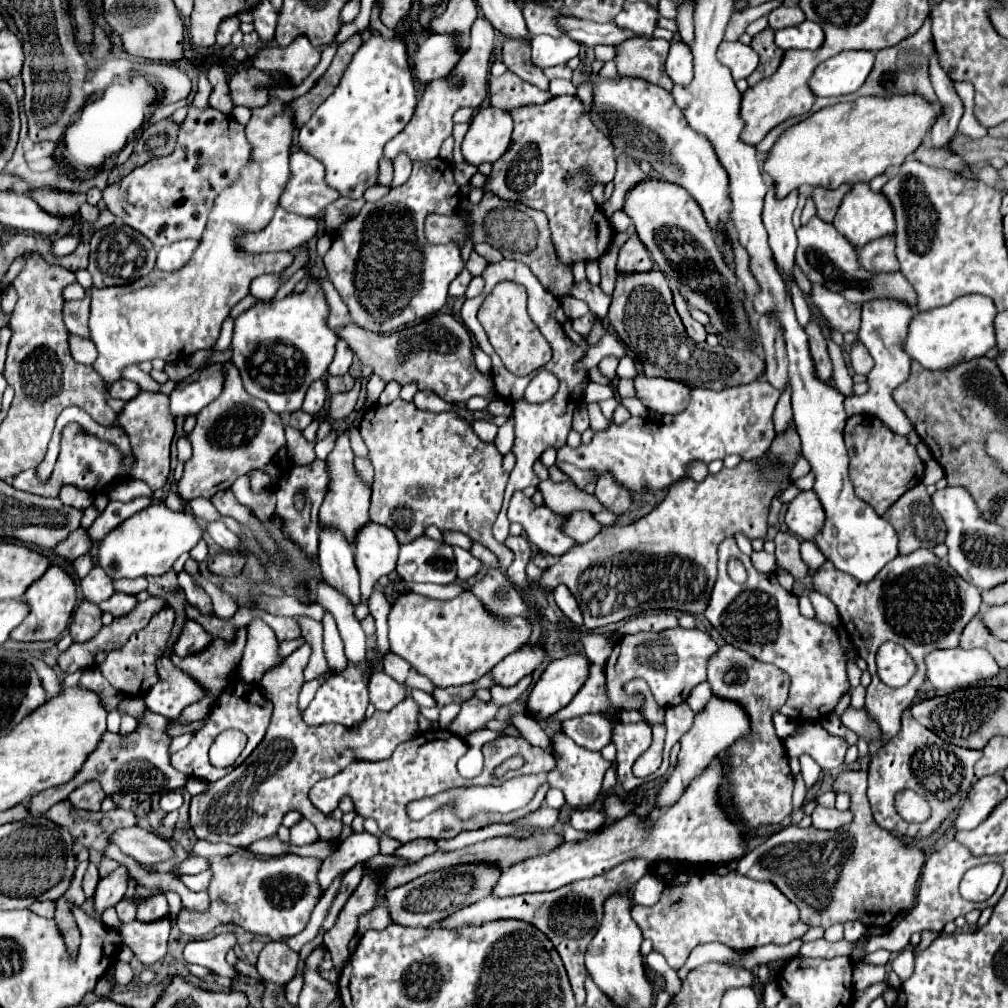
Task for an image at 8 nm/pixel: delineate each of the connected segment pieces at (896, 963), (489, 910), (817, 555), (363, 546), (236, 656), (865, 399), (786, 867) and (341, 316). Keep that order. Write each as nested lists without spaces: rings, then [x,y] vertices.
[[[912,948],[902,950],[902,952],[898,954],[898,958],[892,960],[892,970],[898,972],[898,976],[900,976],[902,980],[906,980],[906,978],[912,974],[912,970],[914,970],[914,950],[912,950]]]
[[[628,860],[622,862],[620,866],[614,866],[612,870],[596,876],[596,878],[588,878],[588,880],[576,880],[564,888],[552,890],[552,892],[540,892],[540,894],[522,894],[522,896],[512,896],[512,898],[496,898],[496,896],[488,896],[482,898],[478,902],[474,902],[474,906],[466,906],[462,910],[458,910],[456,914],[444,918],[444,922],[440,922],[442,928],[460,928],[460,926],[482,926],[484,922],[492,922],[498,918],[512,918],[512,920],[524,920],[532,926],[536,926],[540,932],[544,932],[552,944],[556,946],[570,984],[572,984],[572,992],[576,998],[576,1004],[584,1004],[586,1002],[586,990],[584,990],[584,980],[586,980],[586,966],[584,966],[584,954],[586,954],[586,946],[590,944],[590,940],[596,934],[596,926],[602,920],[602,906],[604,900],[608,896],[612,896],[616,890],[624,890],[628,886],[632,886],[634,882],[638,882],[648,870],[652,870],[652,866],[642,860]]]
[[[802,542],[800,554],[802,554],[802,560],[806,562],[806,566],[808,566],[810,570],[816,570],[820,564],[826,562],[824,554],[818,550],[818,546],[816,546],[814,542]]]
[[[368,522],[368,526],[356,532],[354,548],[356,548],[354,562],[360,574],[360,586],[362,586],[360,602],[366,602],[378,578],[394,572],[400,546],[392,530],[376,522]]]
[[[239,628],[234,643],[214,638],[200,654],[181,658],[172,652],[170,659],[183,672],[200,680],[204,688],[208,688],[208,692],[218,692],[224,690],[224,686],[232,678],[236,662],[240,662],[243,654],[246,637],[246,629]]]
[[[878,298],[878,300],[862,304],[862,326],[860,326],[858,338],[868,348],[876,366],[868,374],[870,390],[864,396],[852,396],[852,398],[846,398],[846,402],[844,402],[850,416],[872,414],[872,416],[880,418],[896,434],[908,434],[914,430],[910,418],[904,414],[904,410],[892,398],[892,390],[896,386],[900,386],[902,382],[906,382],[908,374],[910,374],[910,358],[904,354],[902,342],[908,334],[908,322],[912,316],[914,316],[914,310],[910,306],[904,306],[904,302],[896,302],[894,298],[886,298],[886,300]]]
[[[846,770],[834,782],[836,792],[842,790],[852,794],[852,806],[850,806],[854,814],[852,824],[832,832],[788,826],[772,834],[752,852],[748,852],[738,862],[736,870],[758,882],[772,882],[782,894],[786,894],[790,902],[794,902],[800,908],[800,918],[808,926],[832,926],[836,922],[848,922],[848,920],[860,920],[866,927],[890,924],[900,910],[910,908],[916,900],[916,884],[920,878],[920,870],[924,866],[924,854],[916,846],[910,846],[892,832],[876,826],[866,798],[866,778],[868,778],[866,772]]]
[[[324,278],[324,280],[320,280],[320,288],[322,288],[322,292],[324,292],[324,296],[326,296],[326,302],[328,302],[328,308],[330,308],[330,314],[328,314],[328,318],[326,318],[328,326],[334,330],[334,328],[338,328],[338,326],[346,326],[348,322],[352,322],[352,320],[350,320],[350,314],[348,314],[348,308],[346,308],[346,304],[342,302],[340,294],[336,292],[336,288],[332,286],[332,282]]]

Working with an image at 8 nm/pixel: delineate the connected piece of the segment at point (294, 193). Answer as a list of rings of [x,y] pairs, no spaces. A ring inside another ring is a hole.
[[[294,150],[290,156],[292,178],[280,196],[280,206],[300,216],[316,216],[340,194],[326,186],[324,164],[304,150]]]

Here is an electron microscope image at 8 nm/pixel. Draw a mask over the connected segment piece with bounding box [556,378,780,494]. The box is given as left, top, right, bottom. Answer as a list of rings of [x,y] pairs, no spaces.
[[[764,378],[752,384],[724,388],[720,392],[696,388],[692,390],[688,408],[676,414],[672,424],[646,418],[630,418],[622,426],[612,422],[610,428],[598,432],[590,444],[580,444],[578,448],[570,448],[566,444],[558,448],[556,466],[564,470],[580,490],[584,490],[592,476],[600,476],[604,472],[614,474],[616,480],[634,494],[644,486],[650,490],[662,490],[684,478],[686,466],[692,460],[710,464],[712,460],[722,460],[728,454],[738,454],[744,460],[764,456],[776,438],[772,414],[778,398],[780,390],[770,386]]]

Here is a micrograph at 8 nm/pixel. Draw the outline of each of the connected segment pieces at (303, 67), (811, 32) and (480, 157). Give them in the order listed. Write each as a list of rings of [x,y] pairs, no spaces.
[[[298,36],[290,46],[276,48],[264,46],[252,58],[252,66],[264,72],[282,72],[288,76],[292,86],[302,84],[302,80],[320,62],[320,48],[314,48],[306,36]]]
[[[810,20],[776,32],[776,46],[782,50],[792,50],[792,48],[818,50],[822,44],[824,44],[824,30]]]
[[[482,106],[472,118],[470,130],[462,142],[462,156],[468,164],[494,164],[508,148],[512,134],[512,116],[504,110]]]

